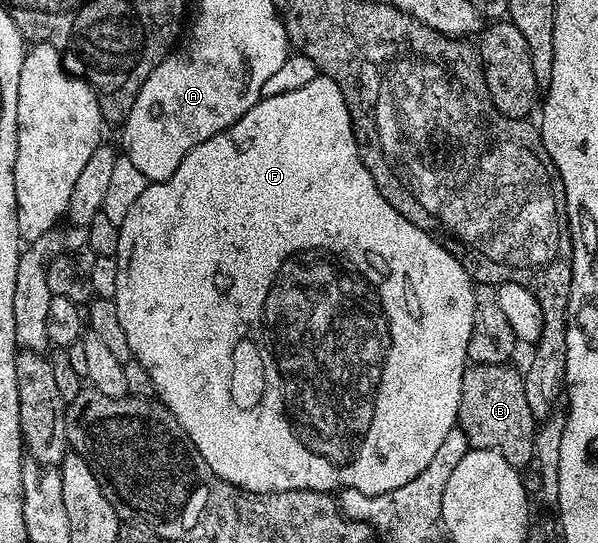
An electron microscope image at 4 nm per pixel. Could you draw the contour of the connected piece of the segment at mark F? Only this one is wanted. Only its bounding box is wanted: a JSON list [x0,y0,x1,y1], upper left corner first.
[115,75,476,495]

